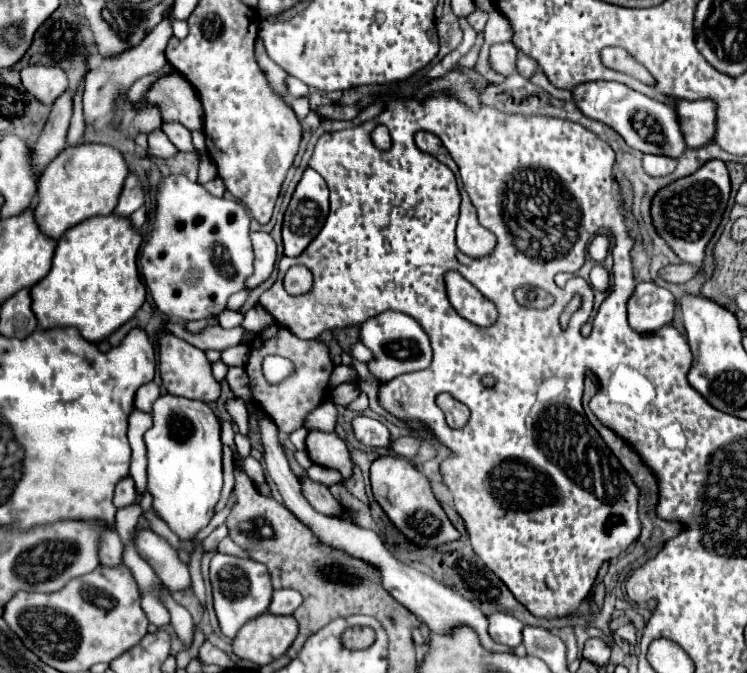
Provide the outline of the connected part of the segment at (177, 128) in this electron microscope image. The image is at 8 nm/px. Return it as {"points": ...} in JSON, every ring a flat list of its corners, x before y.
{"points":[[164,122,162,132,166,134,170,142,182,152,192,152,197,154,197,150,192,143,191,131,178,122]]}

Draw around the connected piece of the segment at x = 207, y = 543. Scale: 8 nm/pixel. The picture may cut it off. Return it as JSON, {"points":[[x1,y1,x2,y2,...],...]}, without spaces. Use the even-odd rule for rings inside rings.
{"points":[[222,524,222,526,218,526,206,540,204,540,204,548,206,550,212,550,212,548,216,548,218,546,218,542,224,538,228,534,228,528,226,528,226,524]]}

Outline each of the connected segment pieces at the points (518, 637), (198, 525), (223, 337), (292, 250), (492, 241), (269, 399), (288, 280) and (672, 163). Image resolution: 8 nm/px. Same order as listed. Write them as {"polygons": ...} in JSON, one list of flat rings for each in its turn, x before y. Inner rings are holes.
{"polygons":[[[492,614,488,616,490,620,490,636,494,642,500,642,500,644,506,644,510,648,516,648,520,642,522,642,522,628,524,624,520,620,516,620,514,616,508,616,508,614]],[[172,394,160,396,154,402,152,418,154,418,154,424,144,434,146,458,148,458,148,492,152,494,152,508,180,540,192,542,198,536,198,532,204,530,208,522,212,520,214,506,220,500,220,490,222,490,220,422,206,402,172,396]],[[168,322,166,324,166,330,172,332,174,336,190,342,192,346,200,348,200,350,224,350,224,348,230,348,230,346,238,346,242,342,244,336,254,336,254,332,244,332,244,328,232,328,232,330,224,330,220,326,210,326,210,328,204,328,200,334,190,334,186,330,186,326,180,326,180,324,172,324]],[[306,168,302,180,298,182,298,186,296,186,296,190,292,194,288,210,284,214,284,226,282,226,284,254,286,256,298,256,298,254,302,254,304,248,322,230,326,218,328,218,328,186,326,186,324,178,318,176,318,172,314,172,312,168]],[[460,186,460,194,462,194,462,204,456,228,456,244,470,258,488,256,496,248,496,236,478,224,476,208,472,206,464,186]],[[268,326,260,334,256,334,250,348,252,350,250,350,250,358,246,364,246,374,250,378,252,398,258,400,258,404,264,408,264,412,278,424,278,430,290,434,292,430,302,426,304,416,310,414,318,404,322,404,322,400,326,396,326,384,328,384,330,372,334,368,334,364,328,356,328,348,314,340,302,340,302,338,294,336,288,328,282,328,282,326],[266,354,278,354,278,356,290,358,296,366,296,372,280,384,268,384,262,374,262,360,266,358]],[[292,266,284,276,284,288,290,294,300,294,312,286,312,274,304,266]],[[644,154,644,170,650,176,664,176,676,168,676,160,670,160,668,156,652,156]]]}

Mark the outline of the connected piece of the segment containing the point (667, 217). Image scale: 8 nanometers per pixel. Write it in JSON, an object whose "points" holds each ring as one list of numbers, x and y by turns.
{"points":[[710,160,702,164,694,174,674,180,672,184,658,190,658,194,652,198,650,208,652,224,682,262,700,264,704,258,704,248,722,220,728,196,730,196,730,178,726,164]]}

